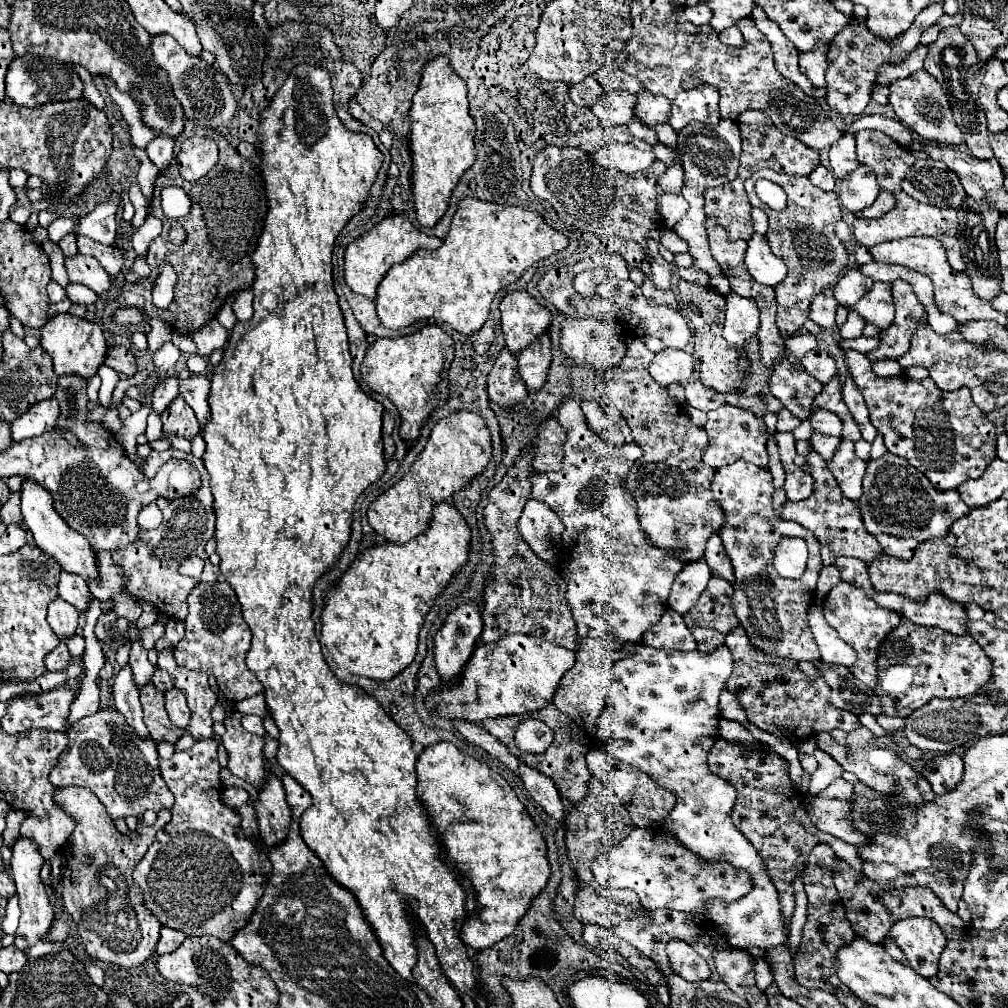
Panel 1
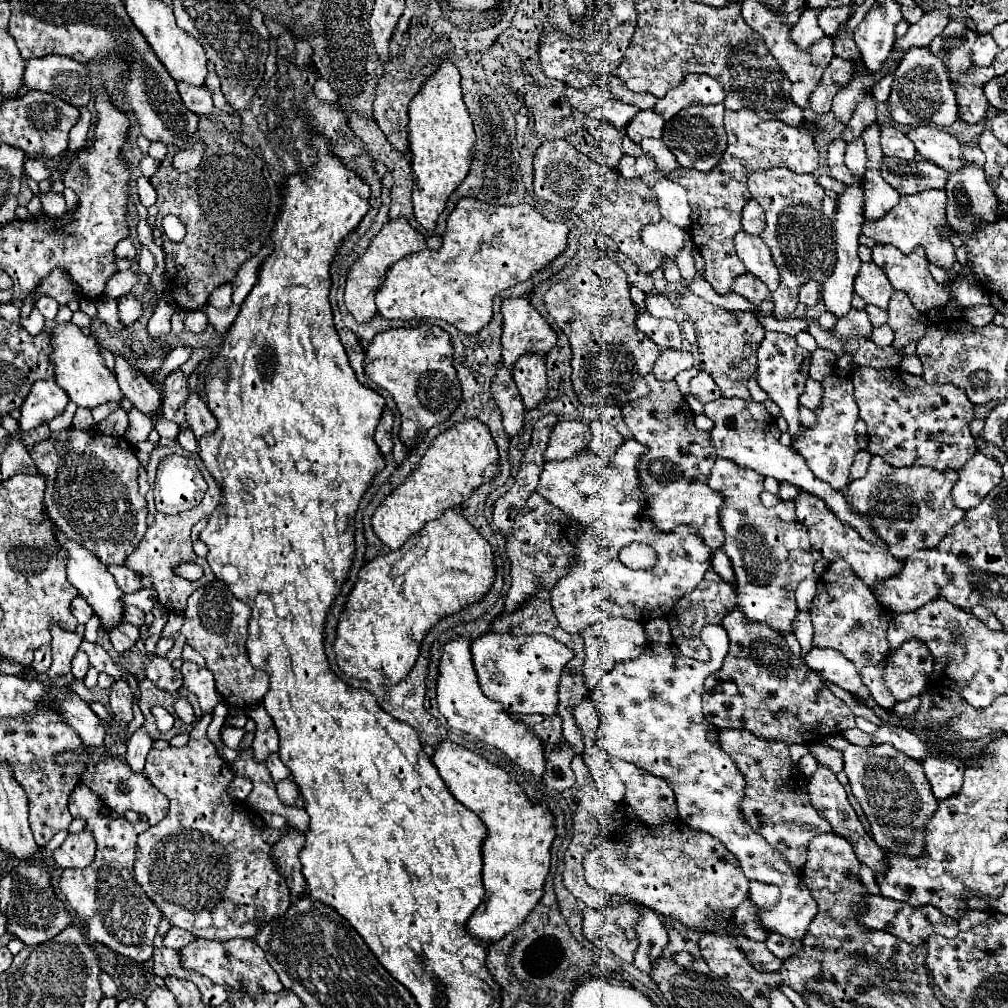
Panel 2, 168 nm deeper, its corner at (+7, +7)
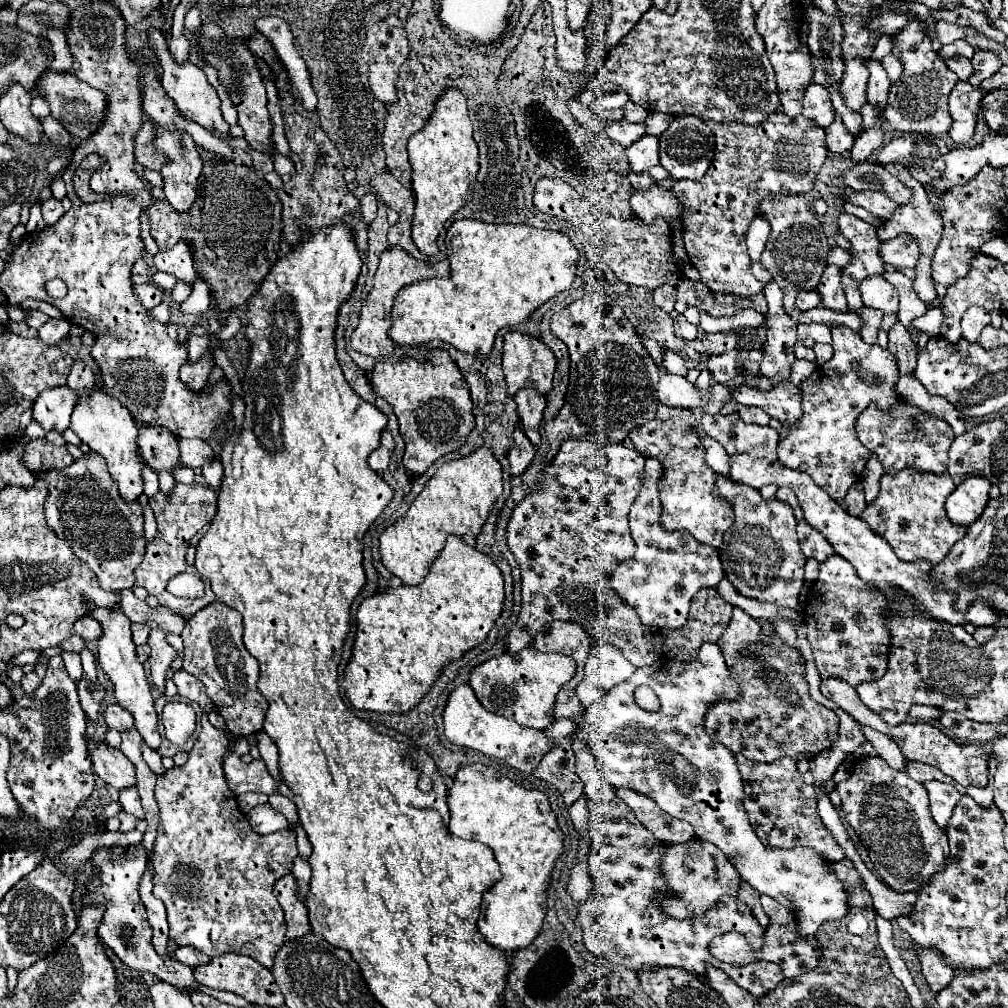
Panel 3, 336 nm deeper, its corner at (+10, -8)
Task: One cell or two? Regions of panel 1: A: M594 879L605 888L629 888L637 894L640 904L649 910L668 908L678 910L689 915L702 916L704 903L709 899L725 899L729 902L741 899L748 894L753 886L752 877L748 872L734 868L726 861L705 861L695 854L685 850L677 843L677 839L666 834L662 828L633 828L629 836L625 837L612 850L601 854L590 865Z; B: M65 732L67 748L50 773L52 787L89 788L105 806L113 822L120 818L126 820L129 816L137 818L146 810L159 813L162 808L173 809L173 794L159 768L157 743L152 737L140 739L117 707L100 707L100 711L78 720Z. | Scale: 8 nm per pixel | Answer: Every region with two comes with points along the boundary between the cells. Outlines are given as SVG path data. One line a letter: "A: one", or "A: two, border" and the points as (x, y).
A: one
B: one

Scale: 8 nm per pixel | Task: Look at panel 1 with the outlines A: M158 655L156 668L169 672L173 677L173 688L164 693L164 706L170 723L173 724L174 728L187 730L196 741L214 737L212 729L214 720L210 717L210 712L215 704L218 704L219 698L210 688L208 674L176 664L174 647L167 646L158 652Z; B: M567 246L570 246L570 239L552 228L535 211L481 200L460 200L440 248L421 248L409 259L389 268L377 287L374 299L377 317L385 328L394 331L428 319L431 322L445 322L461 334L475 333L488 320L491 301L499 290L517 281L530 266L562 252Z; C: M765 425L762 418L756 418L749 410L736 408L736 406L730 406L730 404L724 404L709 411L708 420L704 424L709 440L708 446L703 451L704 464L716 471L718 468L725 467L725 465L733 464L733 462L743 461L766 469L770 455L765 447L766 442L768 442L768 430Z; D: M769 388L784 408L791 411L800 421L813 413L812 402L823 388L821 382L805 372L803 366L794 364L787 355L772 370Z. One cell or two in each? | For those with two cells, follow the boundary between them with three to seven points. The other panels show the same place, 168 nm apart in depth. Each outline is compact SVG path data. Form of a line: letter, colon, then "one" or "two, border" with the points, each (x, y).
A: two, border (173, 687), (185, 697), (190, 712), (187, 729)
B: one
C: one
D: one

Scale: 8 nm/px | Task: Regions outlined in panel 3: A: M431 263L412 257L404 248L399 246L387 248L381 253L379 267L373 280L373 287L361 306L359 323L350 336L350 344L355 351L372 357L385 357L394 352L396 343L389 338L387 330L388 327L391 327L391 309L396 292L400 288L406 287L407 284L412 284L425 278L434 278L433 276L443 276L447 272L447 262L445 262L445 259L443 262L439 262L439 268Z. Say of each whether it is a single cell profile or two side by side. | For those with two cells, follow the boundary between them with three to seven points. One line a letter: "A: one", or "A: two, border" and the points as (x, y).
A: one

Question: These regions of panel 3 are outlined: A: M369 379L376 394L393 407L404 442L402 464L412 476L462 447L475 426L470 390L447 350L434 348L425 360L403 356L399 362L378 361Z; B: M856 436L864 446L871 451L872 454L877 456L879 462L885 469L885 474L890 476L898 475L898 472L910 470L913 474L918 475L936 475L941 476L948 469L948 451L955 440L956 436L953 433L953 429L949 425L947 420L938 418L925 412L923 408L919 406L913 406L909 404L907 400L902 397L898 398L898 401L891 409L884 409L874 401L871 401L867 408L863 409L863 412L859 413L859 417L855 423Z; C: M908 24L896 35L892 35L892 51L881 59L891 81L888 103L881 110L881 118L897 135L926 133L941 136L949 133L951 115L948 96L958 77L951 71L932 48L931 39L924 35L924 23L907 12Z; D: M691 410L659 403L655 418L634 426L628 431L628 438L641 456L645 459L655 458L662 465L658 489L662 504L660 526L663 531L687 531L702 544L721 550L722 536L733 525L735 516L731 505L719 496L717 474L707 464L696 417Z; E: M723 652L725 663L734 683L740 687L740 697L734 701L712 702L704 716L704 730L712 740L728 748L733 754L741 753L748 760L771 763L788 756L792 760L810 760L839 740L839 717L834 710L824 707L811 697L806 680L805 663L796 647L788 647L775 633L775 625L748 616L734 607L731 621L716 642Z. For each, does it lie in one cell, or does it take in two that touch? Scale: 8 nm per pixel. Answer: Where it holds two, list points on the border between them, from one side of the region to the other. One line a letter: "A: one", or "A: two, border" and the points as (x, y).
A: one
B: one
C: two, border (891, 51), (900, 57), (903, 67), (901, 75), (891, 83)
D: one
E: one

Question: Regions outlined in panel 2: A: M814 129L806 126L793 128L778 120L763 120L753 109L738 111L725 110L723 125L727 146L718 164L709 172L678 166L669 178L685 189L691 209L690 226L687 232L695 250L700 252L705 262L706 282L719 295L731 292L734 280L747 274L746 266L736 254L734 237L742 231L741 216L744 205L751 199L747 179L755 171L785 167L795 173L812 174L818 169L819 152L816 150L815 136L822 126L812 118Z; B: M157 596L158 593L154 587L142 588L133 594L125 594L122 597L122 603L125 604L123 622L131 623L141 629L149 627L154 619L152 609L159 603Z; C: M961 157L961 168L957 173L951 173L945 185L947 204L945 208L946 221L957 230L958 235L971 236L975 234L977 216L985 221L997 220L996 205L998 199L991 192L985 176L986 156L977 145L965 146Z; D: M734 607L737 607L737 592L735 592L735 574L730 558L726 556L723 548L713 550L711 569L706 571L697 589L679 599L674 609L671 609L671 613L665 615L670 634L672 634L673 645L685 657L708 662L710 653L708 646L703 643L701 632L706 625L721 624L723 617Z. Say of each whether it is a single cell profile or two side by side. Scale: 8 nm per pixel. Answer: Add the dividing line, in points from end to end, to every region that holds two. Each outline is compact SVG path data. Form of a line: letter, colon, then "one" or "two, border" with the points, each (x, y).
A: one
B: two, border (125, 606), (132, 604), (142, 610), (144, 612), (143, 620), (145, 626)
C: one
D: two, border (711, 569), (725, 580), (734, 584)

